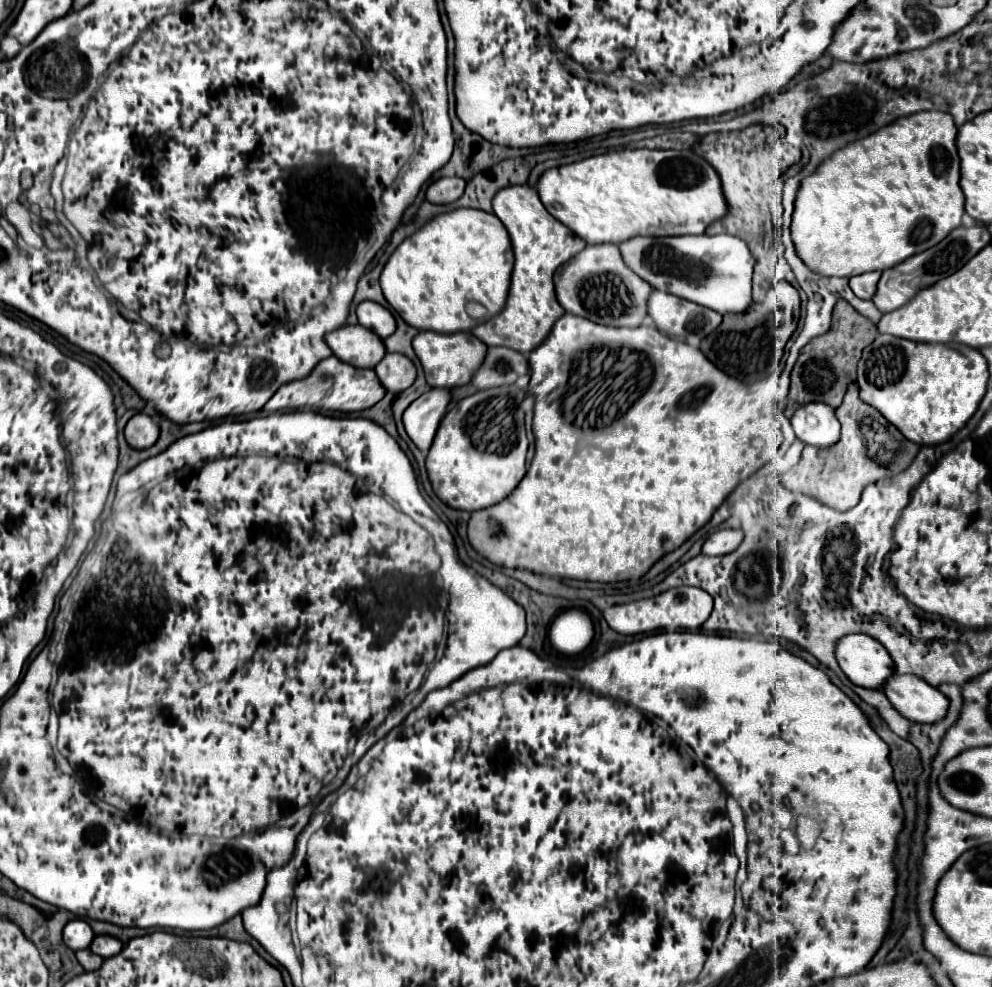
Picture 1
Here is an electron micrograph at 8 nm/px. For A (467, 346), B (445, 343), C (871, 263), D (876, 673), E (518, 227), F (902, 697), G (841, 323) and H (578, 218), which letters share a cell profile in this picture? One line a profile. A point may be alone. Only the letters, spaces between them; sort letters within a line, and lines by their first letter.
A B
C
D
E
F
G
H

